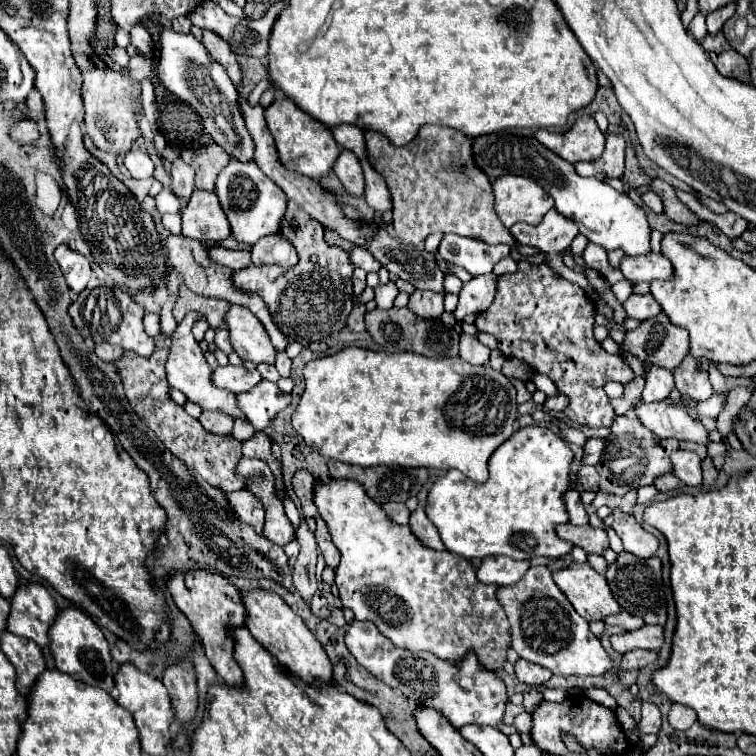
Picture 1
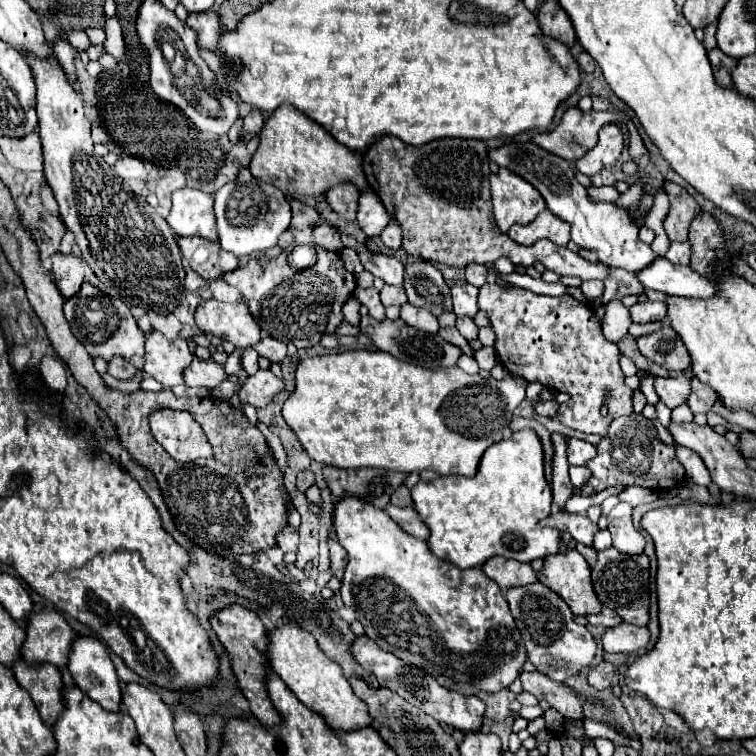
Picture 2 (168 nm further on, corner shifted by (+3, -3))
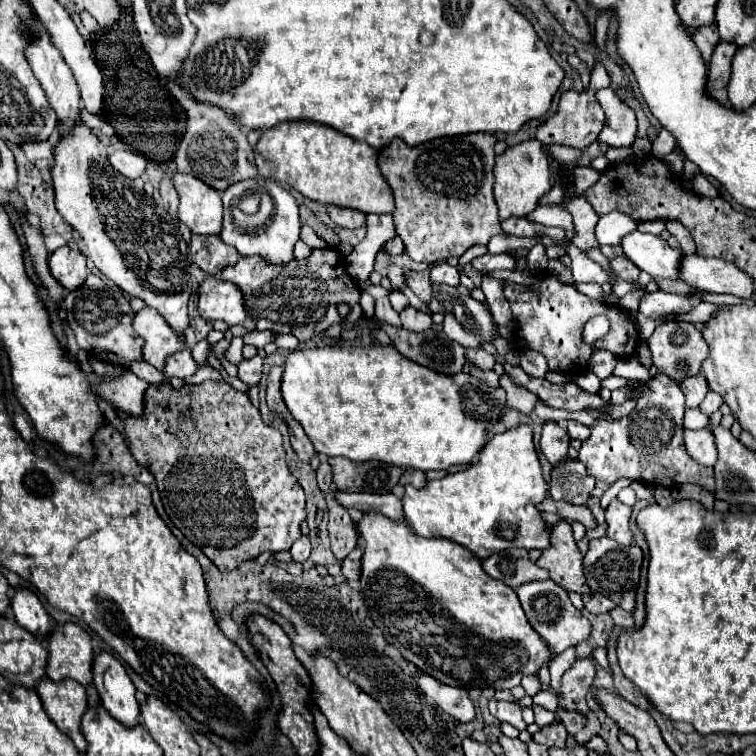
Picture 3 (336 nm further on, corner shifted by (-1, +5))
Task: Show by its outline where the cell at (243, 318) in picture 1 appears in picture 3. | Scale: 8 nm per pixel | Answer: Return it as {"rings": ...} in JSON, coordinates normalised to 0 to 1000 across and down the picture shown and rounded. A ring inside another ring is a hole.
{"rings":[[[274,365],[263,378],[263,418],[269,423],[295,423],[303,431],[319,429],[327,415],[319,384],[306,373]]]}

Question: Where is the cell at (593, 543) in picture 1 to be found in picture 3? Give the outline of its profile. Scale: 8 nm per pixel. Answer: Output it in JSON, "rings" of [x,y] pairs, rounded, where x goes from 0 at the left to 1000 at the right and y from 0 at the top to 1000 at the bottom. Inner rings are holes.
{"rings":[[[721,659],[718,664],[710,667],[710,675],[716,677],[731,677],[753,690],[769,690],[774,698],[787,698],[790,690],[787,685],[782,683],[779,672],[776,669],[761,669],[761,667],[753,667],[747,661],[729,661],[729,659]]]}

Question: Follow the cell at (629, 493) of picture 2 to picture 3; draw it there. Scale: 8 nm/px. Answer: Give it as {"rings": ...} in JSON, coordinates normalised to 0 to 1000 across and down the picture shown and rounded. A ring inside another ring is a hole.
{"rings":[[[832,634],[817,635],[794,657],[795,672],[802,673],[803,669],[815,659],[817,651],[825,644],[831,644],[837,636]]]}

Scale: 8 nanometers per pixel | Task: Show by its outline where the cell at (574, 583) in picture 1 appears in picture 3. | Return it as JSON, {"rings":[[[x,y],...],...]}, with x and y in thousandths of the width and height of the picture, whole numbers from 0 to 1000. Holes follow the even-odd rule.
{"rings":[[[739,688],[737,693],[731,693],[729,722],[718,728],[710,749],[726,754],[729,767],[750,783],[782,786],[771,759],[771,733],[758,714],[755,693],[750,688]]]}

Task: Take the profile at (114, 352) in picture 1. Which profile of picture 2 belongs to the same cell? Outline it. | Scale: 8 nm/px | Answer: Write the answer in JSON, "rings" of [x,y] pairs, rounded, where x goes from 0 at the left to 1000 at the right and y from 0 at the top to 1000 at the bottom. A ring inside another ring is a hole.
{"rings":[[[149,471],[149,474],[144,476],[144,481],[142,481],[142,492],[144,492],[149,500],[168,503],[168,500],[173,500],[173,497],[181,492],[181,487],[179,487],[171,476],[165,476],[165,474],[160,474],[160,471]]]}

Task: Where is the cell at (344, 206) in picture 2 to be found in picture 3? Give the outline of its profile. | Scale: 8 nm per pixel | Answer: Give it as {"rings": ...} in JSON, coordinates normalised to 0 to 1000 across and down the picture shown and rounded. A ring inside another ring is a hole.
{"rings":[[[435,272],[433,283],[451,302],[478,302],[483,296],[483,283],[472,278],[451,278],[446,272]]]}

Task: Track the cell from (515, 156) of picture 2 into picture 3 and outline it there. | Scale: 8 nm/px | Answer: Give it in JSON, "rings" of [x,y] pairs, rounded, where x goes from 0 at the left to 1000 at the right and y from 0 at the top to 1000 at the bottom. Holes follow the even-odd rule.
{"rings":[[[835,307],[821,320],[827,339],[851,360],[864,368],[896,370],[901,357],[903,333],[901,328],[885,328],[874,312]]]}

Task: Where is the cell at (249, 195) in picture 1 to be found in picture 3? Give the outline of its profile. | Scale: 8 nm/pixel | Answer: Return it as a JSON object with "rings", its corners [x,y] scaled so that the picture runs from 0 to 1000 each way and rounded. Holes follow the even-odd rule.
{"rings":[[[351,235],[313,241],[295,254],[295,275],[298,283],[295,283],[292,315],[298,323],[311,325],[319,339],[345,339],[351,347],[364,352],[377,352],[390,341],[388,328],[390,320],[396,317],[396,302],[398,302],[396,272],[390,262],[366,241]],[[327,262],[343,262],[343,275],[337,283],[324,283],[319,278],[319,267]]]}

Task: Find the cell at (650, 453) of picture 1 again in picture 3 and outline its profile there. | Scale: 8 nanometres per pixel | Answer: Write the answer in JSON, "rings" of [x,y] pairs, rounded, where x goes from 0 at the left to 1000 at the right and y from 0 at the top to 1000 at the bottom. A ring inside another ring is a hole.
{"rings":[[[869,489],[864,500],[843,505],[843,511],[832,508],[829,513],[835,516],[832,524],[840,529],[837,545],[816,556],[792,550],[782,566],[782,577],[766,595],[766,608],[774,611],[776,627],[787,630],[790,635],[784,656],[795,656],[808,640],[821,632],[880,646],[890,640],[925,640],[943,651],[943,619],[922,614],[909,601],[903,587],[906,526],[898,508],[888,500],[880,500],[880,495]]]}

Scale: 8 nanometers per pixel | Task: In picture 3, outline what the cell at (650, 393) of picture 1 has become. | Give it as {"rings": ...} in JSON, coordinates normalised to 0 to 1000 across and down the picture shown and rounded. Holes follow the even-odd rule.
{"rings":[[[925,495],[922,500],[906,500],[906,505],[901,505],[901,516],[906,521],[909,540],[922,540],[930,532],[930,526],[935,524],[935,519],[938,519],[938,508]]]}

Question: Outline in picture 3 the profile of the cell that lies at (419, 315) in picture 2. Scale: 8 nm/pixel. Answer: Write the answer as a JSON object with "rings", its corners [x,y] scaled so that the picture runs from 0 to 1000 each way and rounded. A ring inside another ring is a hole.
{"rings":[[[538,405],[530,415],[530,431],[538,434],[538,437],[546,437],[546,439],[560,439],[560,437],[567,437],[570,434],[570,418],[557,413],[557,410],[549,410],[546,405]]]}

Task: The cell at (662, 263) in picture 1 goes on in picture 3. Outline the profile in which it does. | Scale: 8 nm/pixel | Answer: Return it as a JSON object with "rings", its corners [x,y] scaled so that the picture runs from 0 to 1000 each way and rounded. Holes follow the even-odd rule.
{"rings":[[[922,336],[906,339],[906,352],[901,352],[901,370],[930,386],[972,389],[980,394],[999,389],[999,368],[983,357],[975,357],[970,347],[951,341],[927,341]]]}

